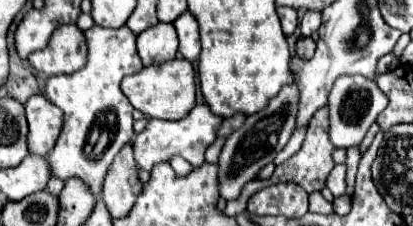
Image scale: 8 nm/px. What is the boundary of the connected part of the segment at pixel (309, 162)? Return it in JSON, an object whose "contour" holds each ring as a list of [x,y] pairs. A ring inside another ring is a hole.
{"contour":[[[321,107],[321,109],[313,115],[313,119],[309,121],[309,131],[307,131],[307,137],[305,137],[305,141],[303,141],[303,147],[301,147],[293,157],[289,157],[285,163],[277,165],[275,171],[273,171],[273,175],[271,175],[269,179],[259,181],[259,183],[257,183],[257,185],[259,185],[257,191],[263,189],[263,187],[267,187],[267,185],[281,183],[281,181],[285,181],[285,183],[297,183],[297,185],[301,185],[307,193],[321,191],[321,189],[325,187],[325,181],[327,181],[331,169],[335,167],[333,151],[335,151],[335,147],[331,145],[331,141],[329,141],[329,137],[327,137],[327,107]]]}

